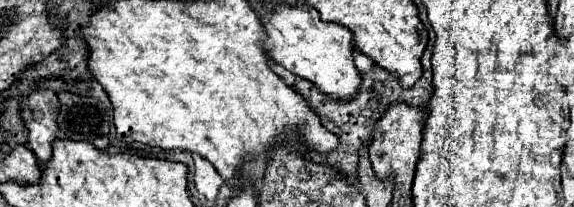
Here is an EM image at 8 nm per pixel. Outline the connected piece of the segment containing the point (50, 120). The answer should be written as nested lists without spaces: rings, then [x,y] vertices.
[[[50,89],[32,91],[20,103],[20,115],[28,129],[28,147],[34,151],[40,163],[46,163],[52,155],[52,141],[56,139],[56,117],[58,117],[58,97]]]

